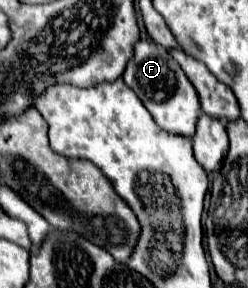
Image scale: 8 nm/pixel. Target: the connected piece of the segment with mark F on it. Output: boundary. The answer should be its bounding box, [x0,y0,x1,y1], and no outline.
[124,39,200,137]

